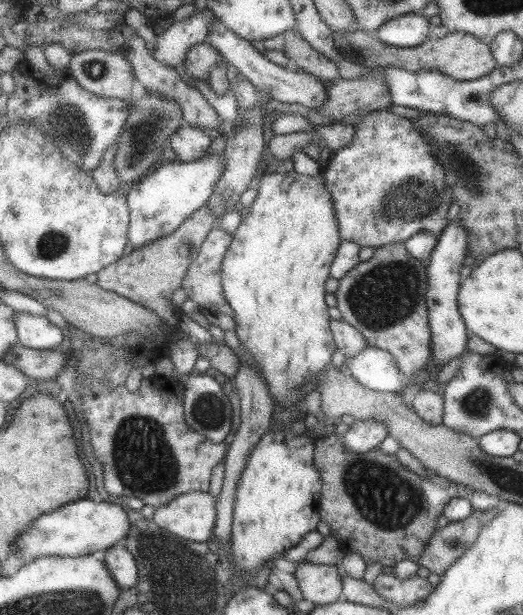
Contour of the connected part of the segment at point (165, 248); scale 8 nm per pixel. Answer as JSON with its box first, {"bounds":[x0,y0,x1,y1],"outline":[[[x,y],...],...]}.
{"bounds":[95,204,217,326],"outline":[[[204,204],[171,234],[145,243],[133,249],[128,255],[121,256],[115,262],[101,267],[101,270],[96,272],[95,285],[151,310],[162,322],[176,326],[181,311],[171,303],[171,294],[181,287],[181,280],[186,275],[188,266],[197,256],[200,244],[211,228],[217,227],[217,222],[217,218],[212,216],[208,206]]]}

